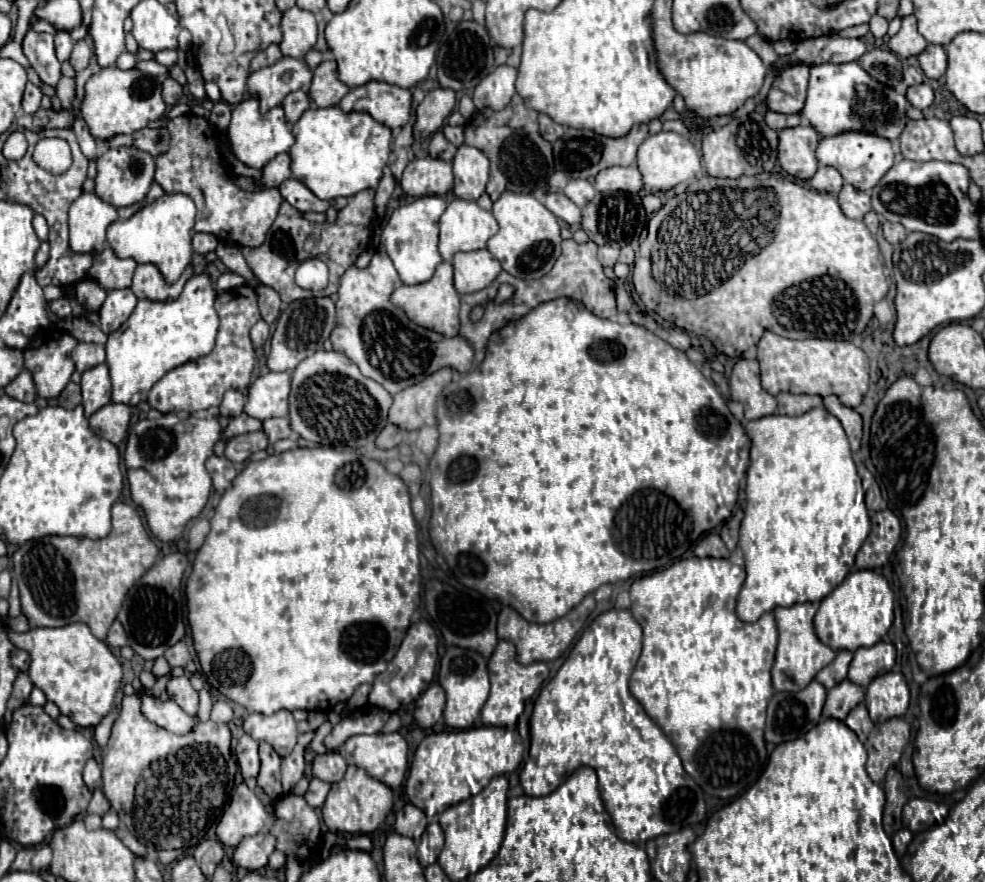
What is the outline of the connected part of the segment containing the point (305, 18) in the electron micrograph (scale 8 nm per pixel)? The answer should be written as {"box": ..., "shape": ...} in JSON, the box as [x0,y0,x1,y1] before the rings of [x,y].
{"box":[280,6,316,58],"shape":[[[298,6],[282,14],[282,42],[280,48],[286,56],[304,58],[304,54],[316,44],[316,20],[312,12],[306,12]]]}

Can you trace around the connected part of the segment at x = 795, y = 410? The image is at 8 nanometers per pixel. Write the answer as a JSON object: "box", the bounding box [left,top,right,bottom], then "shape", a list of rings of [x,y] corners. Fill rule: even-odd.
{"box":[776,392,822,416],"shape":[[[780,392],[776,396],[776,402],[778,402],[778,414],[786,414],[786,416],[798,416],[808,412],[810,408],[822,406],[820,396],[796,396],[788,392]]]}

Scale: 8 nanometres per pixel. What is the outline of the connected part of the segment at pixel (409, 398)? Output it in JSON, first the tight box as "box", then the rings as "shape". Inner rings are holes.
{"box":[388,368,452,430],"shape":[[[442,368],[422,382],[404,388],[394,396],[394,402],[388,412],[388,422],[402,428],[402,430],[418,430],[422,426],[436,424],[436,398],[442,388],[450,382],[452,370]]]}

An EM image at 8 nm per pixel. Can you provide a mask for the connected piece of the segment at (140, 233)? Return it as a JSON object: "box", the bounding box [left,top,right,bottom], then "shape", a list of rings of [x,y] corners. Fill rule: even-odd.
{"box":[106,194,196,284],"shape":[[[164,194],[156,202],[144,206],[128,220],[116,220],[108,226],[106,240],[116,256],[132,258],[138,264],[154,264],[166,284],[174,284],[192,260],[192,226],[196,208],[186,194]]]}

